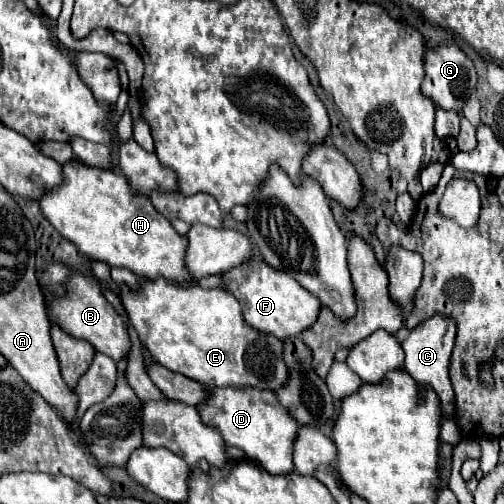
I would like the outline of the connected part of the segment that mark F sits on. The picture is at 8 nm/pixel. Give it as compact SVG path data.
M259 259L247 261L237 269L223 273L223 283L225 289L231 291L243 305L245 321L253 329L271 333L279 339L287 339L303 333L303 329L309 329L317 321L321 311L321 301L315 295L307 293L291 275L277 273L265 261Z

